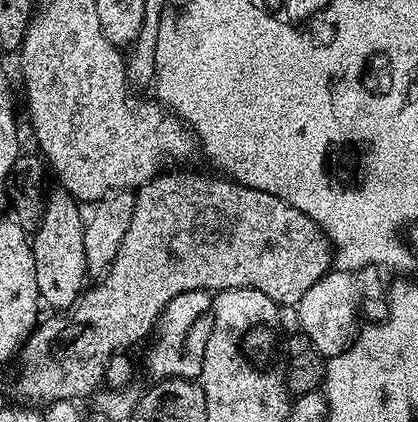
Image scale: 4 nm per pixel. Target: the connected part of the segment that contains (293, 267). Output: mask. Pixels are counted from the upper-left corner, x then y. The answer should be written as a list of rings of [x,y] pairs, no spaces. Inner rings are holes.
[[[172,172],[169,176],[164,175],[157,175],[135,193],[136,201],[134,202],[134,214],[130,218],[130,227],[126,230],[126,238],[122,238],[122,246],[118,246],[118,254],[105,276],[99,282],[93,283],[96,285],[93,288],[91,285],[70,310],[63,314],[52,314],[49,320],[41,319],[32,333],[28,335],[28,341],[24,343],[22,355],[19,357],[19,360],[21,359],[20,373],[16,376],[16,392],[24,399],[21,401],[32,406],[47,406],[59,400],[76,402],[79,401],[79,396],[91,397],[104,384],[106,362],[110,362],[110,358],[114,358],[114,354],[132,350],[132,347],[144,335],[147,337],[155,329],[156,321],[159,320],[162,310],[170,302],[170,298],[174,298],[178,294],[190,290],[204,290],[209,294],[215,294],[231,288],[249,288],[250,290],[262,290],[262,294],[266,294],[266,298],[273,300],[277,306],[285,306],[284,304],[294,306],[300,301],[302,294],[306,294],[306,290],[310,290],[310,286],[314,286],[333,267],[334,249],[328,235],[309,216],[294,210],[294,206],[290,206],[290,202],[286,202],[274,194],[266,194],[262,190],[245,188],[244,185],[227,178],[207,180],[206,177],[195,176],[192,172]]]

